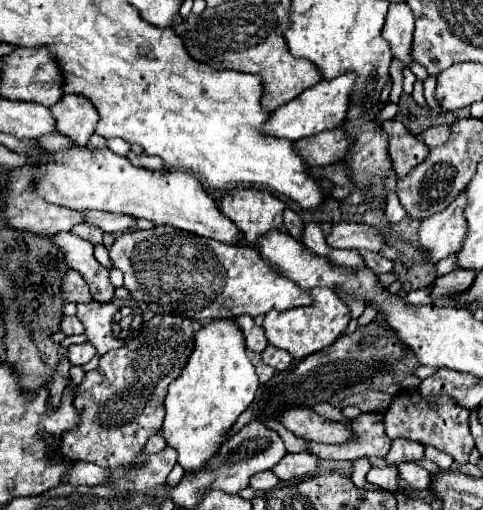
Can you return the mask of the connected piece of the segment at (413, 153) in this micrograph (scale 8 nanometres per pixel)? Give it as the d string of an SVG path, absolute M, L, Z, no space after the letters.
M383 121L381 129L389 137L389 159L399 177L405 177L427 159L429 147L419 137L411 135L401 121Z

